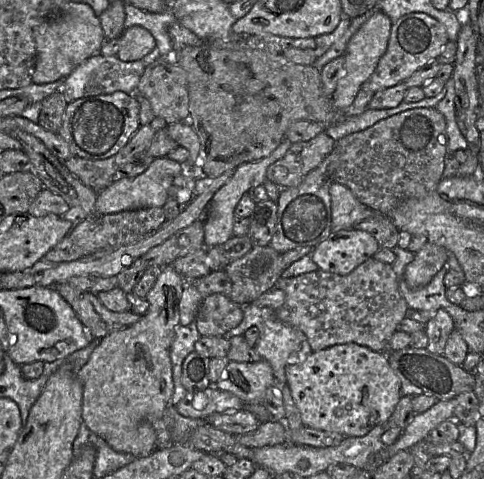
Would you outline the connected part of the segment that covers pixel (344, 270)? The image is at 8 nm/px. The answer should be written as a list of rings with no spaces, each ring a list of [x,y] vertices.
[[[356,229],[332,230],[329,236],[316,245],[311,258],[320,270],[338,275],[347,275],[380,249],[377,240],[368,232]]]

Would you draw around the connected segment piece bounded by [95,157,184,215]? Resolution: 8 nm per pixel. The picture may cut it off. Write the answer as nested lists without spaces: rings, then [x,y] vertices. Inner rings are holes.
[[[156,158],[142,174],[134,178],[124,178],[108,185],[98,192],[95,213],[109,215],[122,211],[137,210],[142,208],[163,207],[168,198],[168,189],[173,184],[173,179],[183,172],[184,164],[170,158]]]

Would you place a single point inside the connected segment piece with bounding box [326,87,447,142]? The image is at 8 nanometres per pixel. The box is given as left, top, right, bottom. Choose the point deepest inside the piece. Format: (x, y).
(347, 125)

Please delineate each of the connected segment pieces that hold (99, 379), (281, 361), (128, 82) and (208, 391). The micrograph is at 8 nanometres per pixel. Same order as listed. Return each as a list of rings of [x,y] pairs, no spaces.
[[[172,265],[164,266],[145,298],[149,302],[148,311],[132,326],[103,337],[86,364],[76,373],[83,387],[83,423],[117,452],[142,458],[156,449],[154,422],[164,416],[174,392],[170,349],[175,330],[181,325],[179,305],[186,282]]]
[[[249,304],[243,307],[243,320],[234,329],[224,334],[229,341],[234,336],[243,335],[249,328],[257,327],[259,329],[259,340],[254,346],[255,352],[269,362],[272,367],[275,381],[277,383],[287,384],[285,368],[289,364],[302,362],[313,351],[306,335],[299,329],[281,322],[274,309],[260,307]]]
[[[156,48],[151,54],[143,57],[141,60],[133,62],[124,62],[120,60],[117,55],[104,56],[98,53],[76,67],[64,78],[65,80],[60,90],[68,103],[80,98],[112,94],[117,91],[125,92],[138,98],[137,87],[139,81],[146,67],[160,59],[159,56]]]
[[[209,386],[198,392],[187,392],[175,406],[179,414],[193,419],[205,419],[213,413],[237,412],[245,403],[231,392]]]

